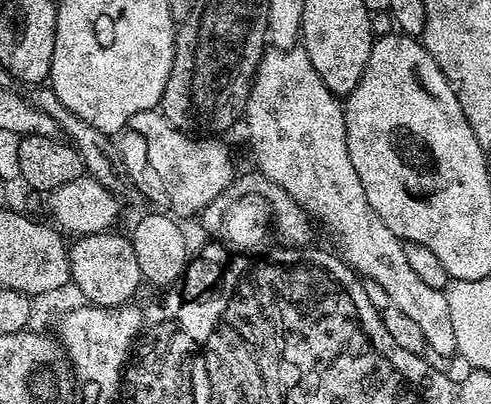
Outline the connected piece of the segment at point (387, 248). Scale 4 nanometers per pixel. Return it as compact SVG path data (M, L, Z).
M301 45L289 49L267 49L262 54L246 102L244 123L247 123L246 131L254 142L254 159L258 162L260 174L284 188L288 197L294 198L303 210L309 212L319 224L322 222L326 226L327 233L338 246L336 251L342 262L353 267L359 276L376 281L388 293L390 306L400 309L400 313L412 317L412 321L420 325L431 352L434 350L438 355L453 356L458 346L456 329L452 329L452 309L447 292L431 289L425 281L416 277L416 272L408 266L408 260L404 257L403 240L392 233L392 229L380 221L380 213L368 205L368 197L364 197L364 185L360 185L360 176L352 166L352 157L348 157L343 104L339 96L333 95L328 85L320 81L320 73L312 69L312 61L308 61L308 53Z

